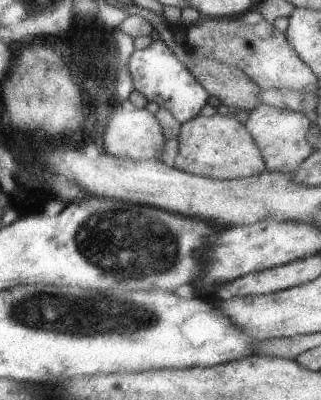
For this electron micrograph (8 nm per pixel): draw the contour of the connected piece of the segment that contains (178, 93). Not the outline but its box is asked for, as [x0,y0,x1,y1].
[127,40,209,124]

